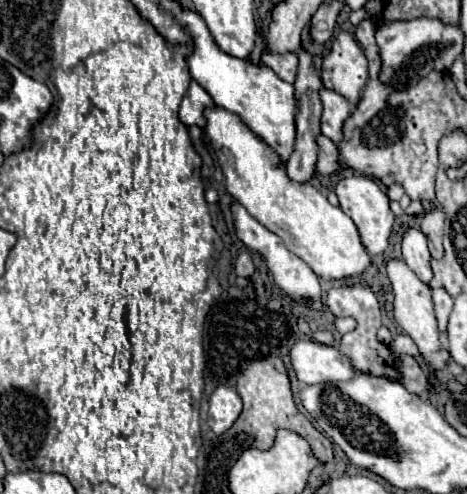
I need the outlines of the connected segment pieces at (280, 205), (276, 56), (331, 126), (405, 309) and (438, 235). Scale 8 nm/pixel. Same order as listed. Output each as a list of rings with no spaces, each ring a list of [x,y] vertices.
[[[211,106],[205,108],[203,116],[205,138],[215,150],[227,192],[239,200],[255,220],[275,232],[295,256],[311,266],[317,276],[327,280],[349,278],[361,274],[371,264],[353,220],[341,208],[331,206],[311,182],[293,182],[287,176],[285,162],[279,154],[251,132],[237,114]]]
[[[265,50],[261,54],[261,62],[265,62],[281,80],[285,82],[295,82],[295,74],[297,74],[297,64],[299,64],[299,58],[295,52],[285,52],[285,54],[279,54],[279,52],[271,52],[271,50]]]
[[[321,88],[319,90],[319,98],[323,104],[323,114],[321,114],[321,132],[331,138],[333,142],[341,140],[341,126],[345,122],[345,118],[351,112],[351,104],[347,98],[343,98],[341,94]]]
[[[397,258],[387,260],[387,276],[389,276],[391,288],[393,288],[393,298],[395,298],[393,308],[395,308],[395,320],[397,320],[399,328],[415,340],[421,356],[431,364],[433,370],[445,368],[447,366],[447,350],[441,344],[441,336],[437,330],[433,302],[431,302],[431,288],[425,282],[421,282],[417,278],[417,274],[403,260],[397,260]]]
[[[435,206],[421,220],[421,230],[429,240],[429,252],[431,252],[433,258],[443,256],[443,246],[441,246],[443,228],[445,228],[445,214],[443,214],[443,210],[439,206]]]

